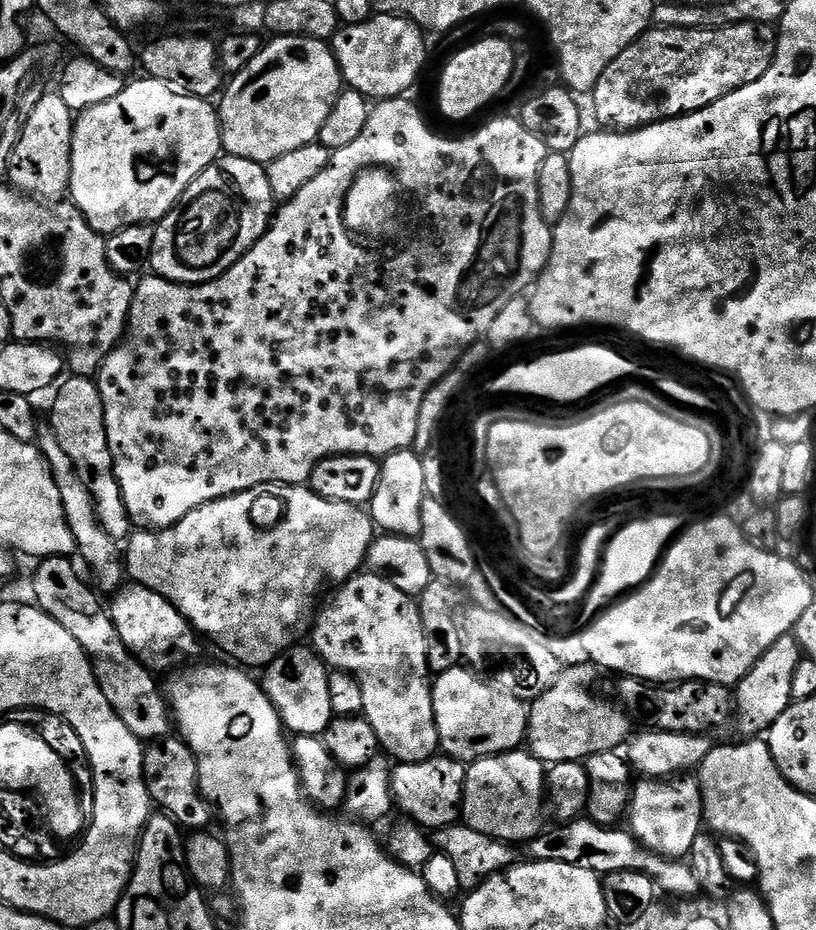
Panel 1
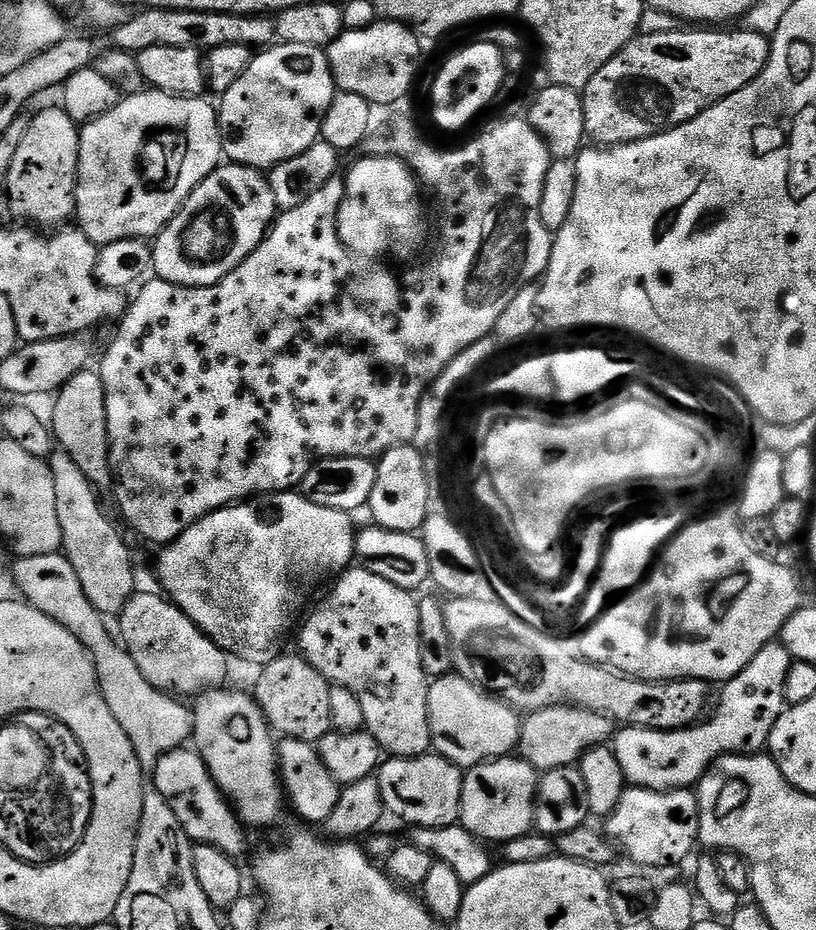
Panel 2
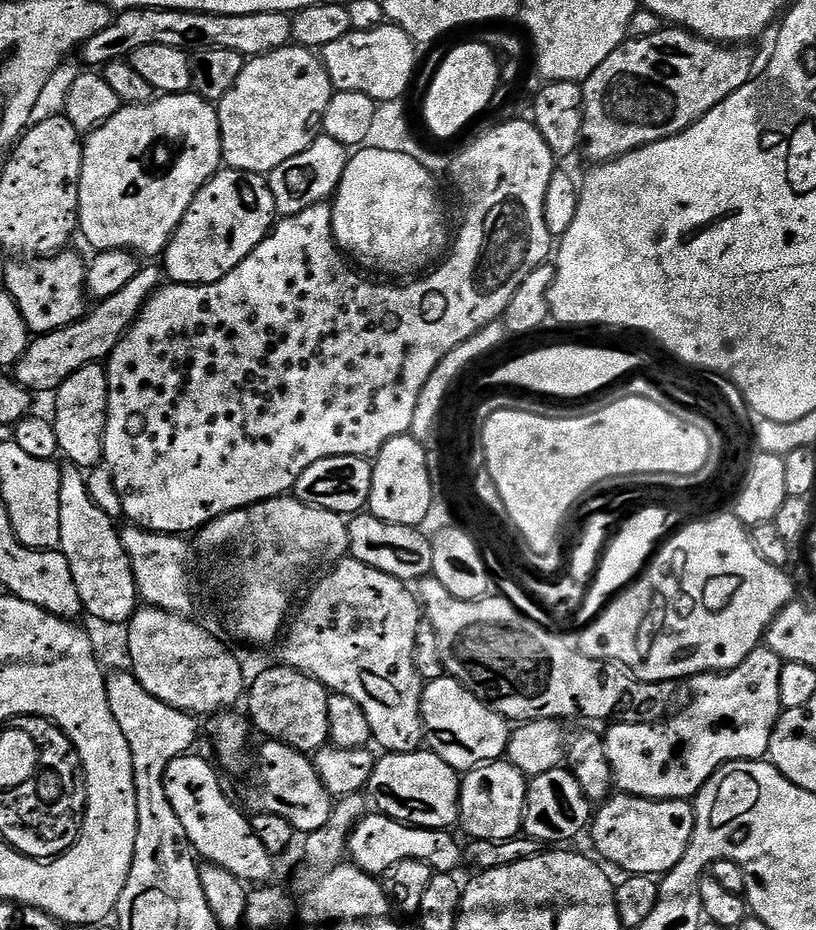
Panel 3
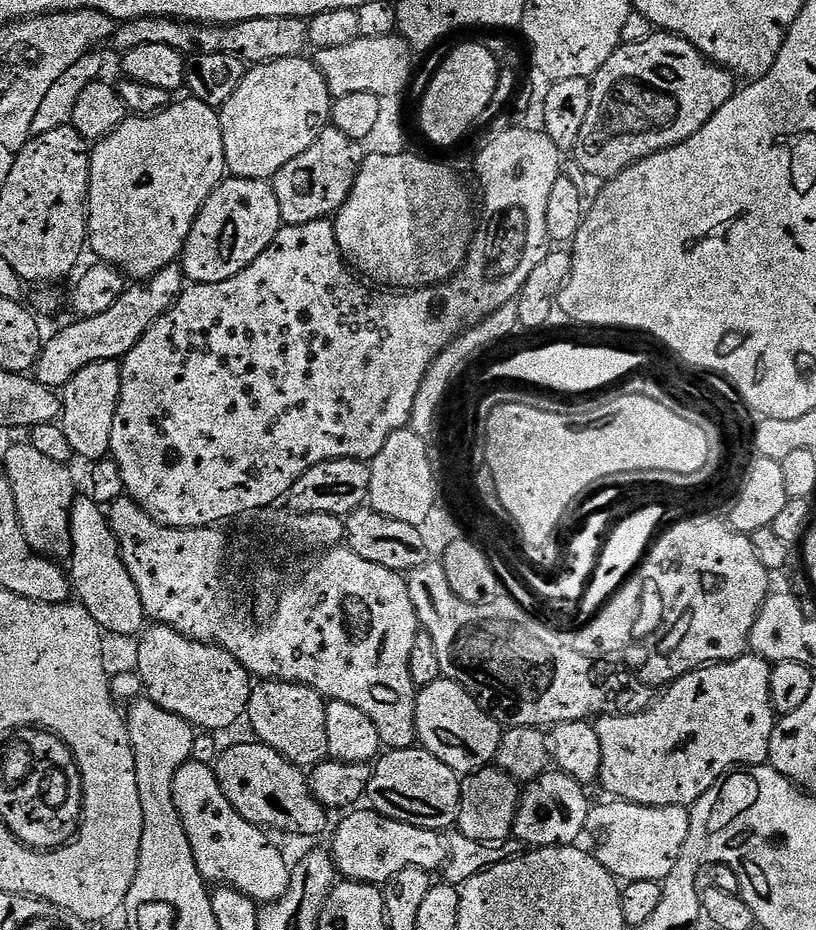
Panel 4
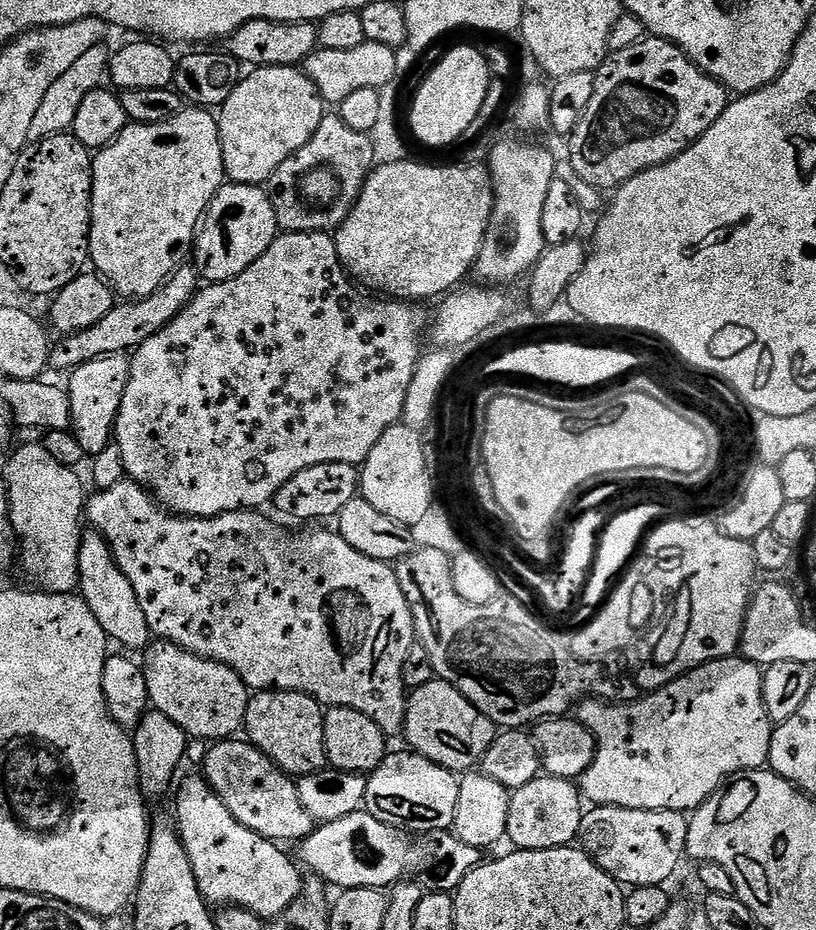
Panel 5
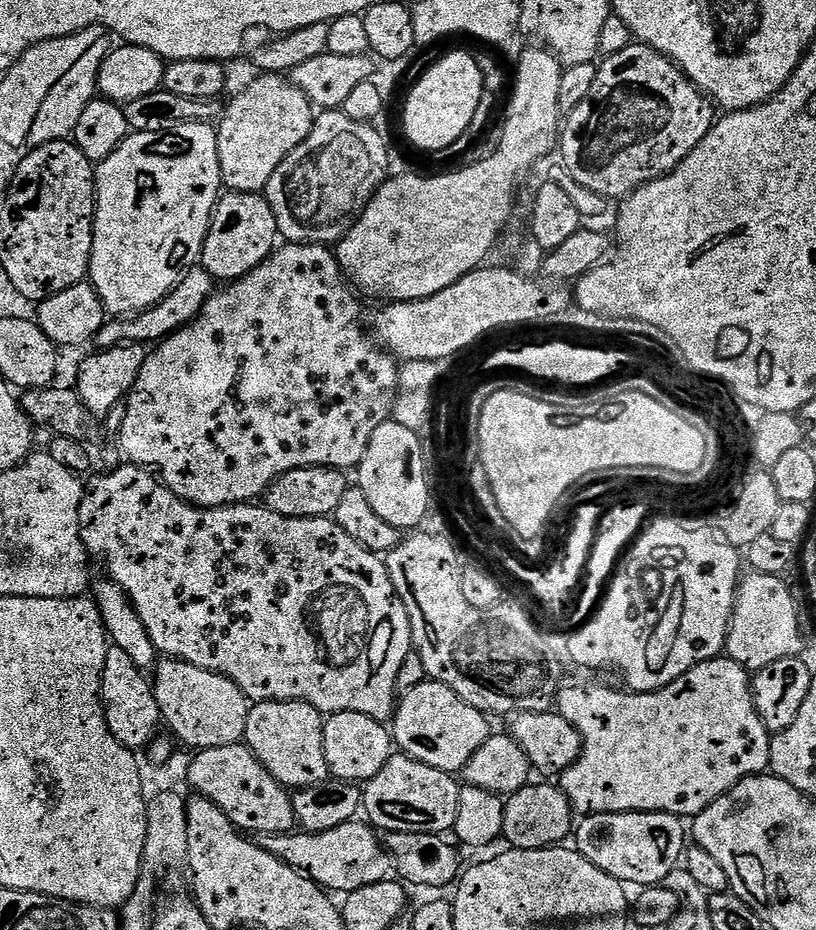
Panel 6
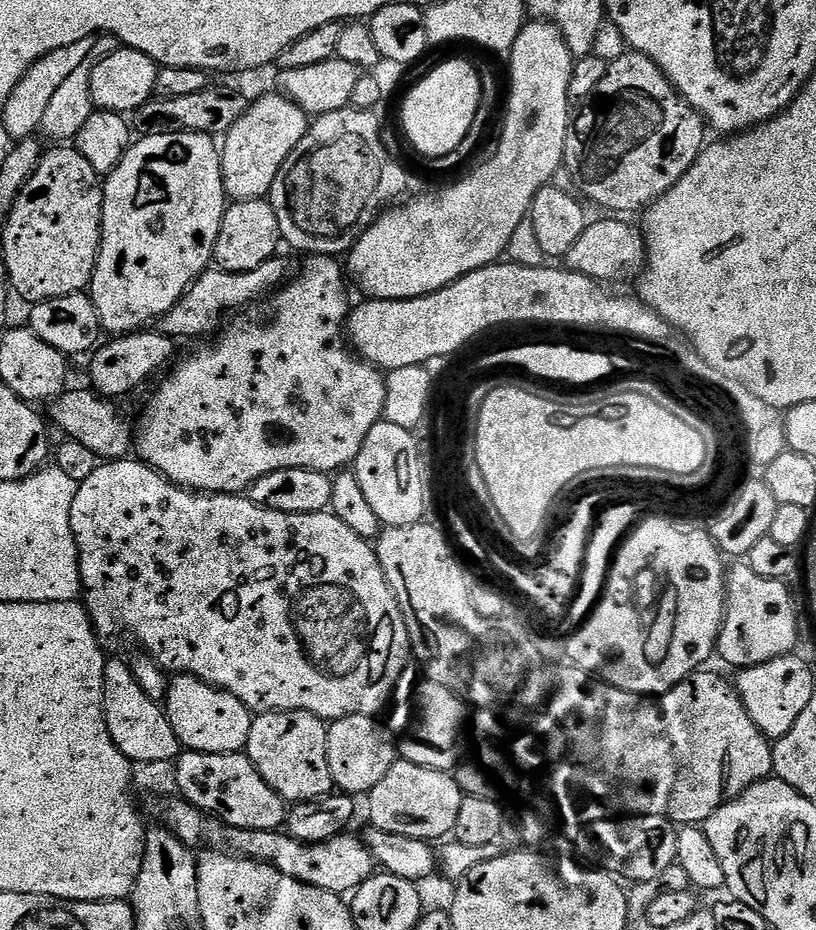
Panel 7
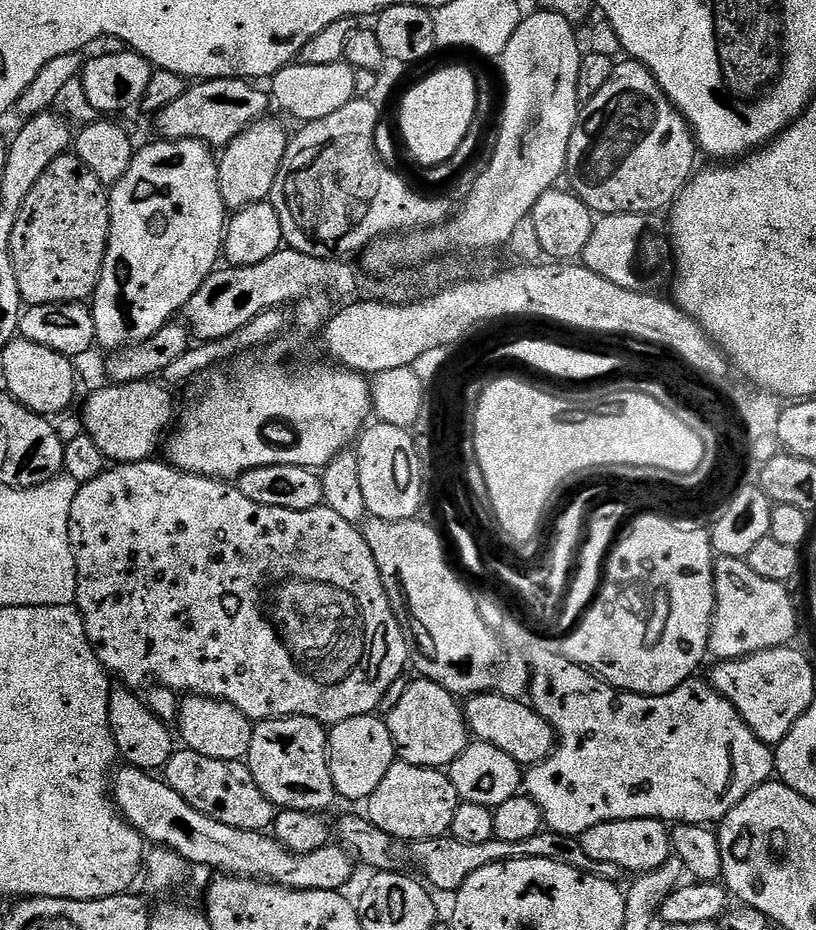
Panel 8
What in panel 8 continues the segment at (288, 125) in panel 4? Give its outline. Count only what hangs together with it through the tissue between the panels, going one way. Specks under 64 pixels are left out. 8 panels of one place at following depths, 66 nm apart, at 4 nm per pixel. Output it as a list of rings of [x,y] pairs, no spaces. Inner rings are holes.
[[[265,118],[251,124],[242,134],[238,134],[238,138],[229,142],[218,156],[218,186],[222,190],[225,209],[239,210],[251,204],[263,204],[271,197],[289,139],[290,132],[278,121]]]

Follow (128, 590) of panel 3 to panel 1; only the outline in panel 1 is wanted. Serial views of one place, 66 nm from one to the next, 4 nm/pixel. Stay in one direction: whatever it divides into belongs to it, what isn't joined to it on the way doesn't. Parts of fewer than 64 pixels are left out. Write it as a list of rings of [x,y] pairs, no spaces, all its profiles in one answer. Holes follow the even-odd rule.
[[[37,423],[34,443],[50,466],[52,477],[58,486],[58,494],[62,494],[62,510],[66,510],[66,522],[74,534],[78,556],[81,556],[88,563],[95,587],[101,593],[115,593],[126,580],[126,564],[122,559],[121,545],[113,536],[106,534],[106,530],[102,530],[96,517],[96,507],[92,501],[92,495],[87,486],[84,485],[84,477],[74,466],[74,462],[70,462],[70,456],[66,454],[66,450],[62,450],[62,442],[58,442],[58,434],[54,434],[51,423]]]

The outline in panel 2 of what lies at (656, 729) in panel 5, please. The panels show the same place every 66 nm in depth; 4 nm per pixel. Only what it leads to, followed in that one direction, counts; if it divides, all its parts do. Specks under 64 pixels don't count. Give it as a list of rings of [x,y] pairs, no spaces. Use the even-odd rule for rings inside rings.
[[[783,642],[767,644],[762,646],[762,650],[758,650],[756,657],[736,677],[721,687],[724,689],[720,692],[720,705],[717,706],[712,720],[705,719],[703,722],[693,724],[690,728],[679,728],[673,732],[655,732],[653,728],[621,727],[614,736],[614,741],[616,740],[614,751],[618,758],[618,766],[622,766],[625,781],[637,788],[653,788],[659,792],[668,792],[672,788],[691,789],[699,785],[705,772],[721,756],[763,749],[778,718],[786,710],[786,674],[790,674],[790,666],[793,662]]]

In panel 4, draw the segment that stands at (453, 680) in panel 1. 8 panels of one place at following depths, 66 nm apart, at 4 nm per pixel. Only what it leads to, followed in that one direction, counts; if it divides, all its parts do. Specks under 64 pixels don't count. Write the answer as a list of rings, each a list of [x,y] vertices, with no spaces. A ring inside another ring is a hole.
[[[439,679],[416,694],[416,738],[419,747],[446,762],[458,774],[471,774],[495,761],[502,735],[501,725],[487,716],[453,680]]]

